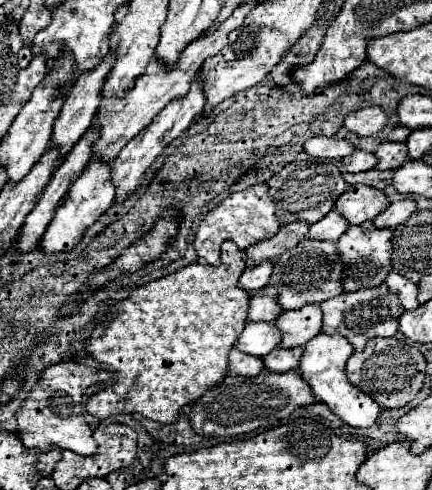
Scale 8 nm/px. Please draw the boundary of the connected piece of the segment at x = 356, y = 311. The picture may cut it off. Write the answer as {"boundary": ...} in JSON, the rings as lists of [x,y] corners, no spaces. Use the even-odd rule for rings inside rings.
{"boundary":[[[385,283],[373,289],[359,289],[355,293],[341,293],[335,299],[327,299],[321,303],[323,311],[323,333],[343,335],[349,339],[355,351],[363,351],[365,343],[373,337],[393,337],[399,331],[399,315],[405,311]]]}

